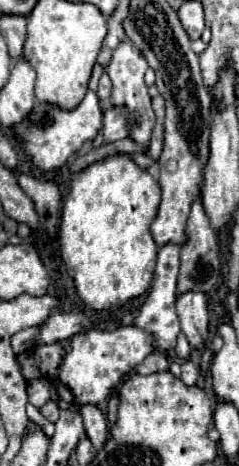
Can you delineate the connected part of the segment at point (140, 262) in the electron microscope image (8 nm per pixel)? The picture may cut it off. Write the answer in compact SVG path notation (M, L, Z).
M127 153L107 155L105 159L87 165L79 173L73 173L71 191L65 197L59 225L61 259L67 265L67 273L75 281L79 297L93 311L121 307L129 299L139 297L149 289L157 263L157 245L151 237L149 227L155 219L159 201L161 201L159 183L151 177L147 169L139 167Z

